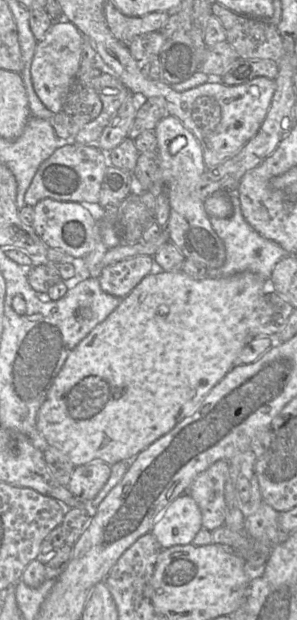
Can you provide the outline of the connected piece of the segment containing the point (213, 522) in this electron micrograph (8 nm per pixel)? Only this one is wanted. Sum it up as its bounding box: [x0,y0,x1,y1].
[185,460,229,531]

